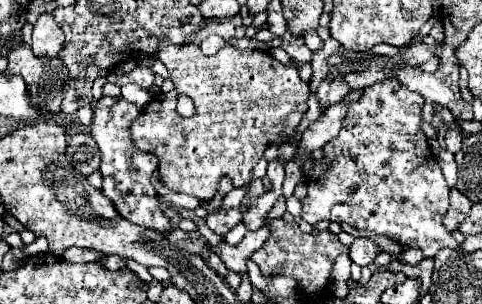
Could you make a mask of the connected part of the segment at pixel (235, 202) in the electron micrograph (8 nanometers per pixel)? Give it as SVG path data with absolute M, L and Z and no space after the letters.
M250 182L242 188L234 188L224 198L221 208L228 210L234 207L239 207L249 187Z

